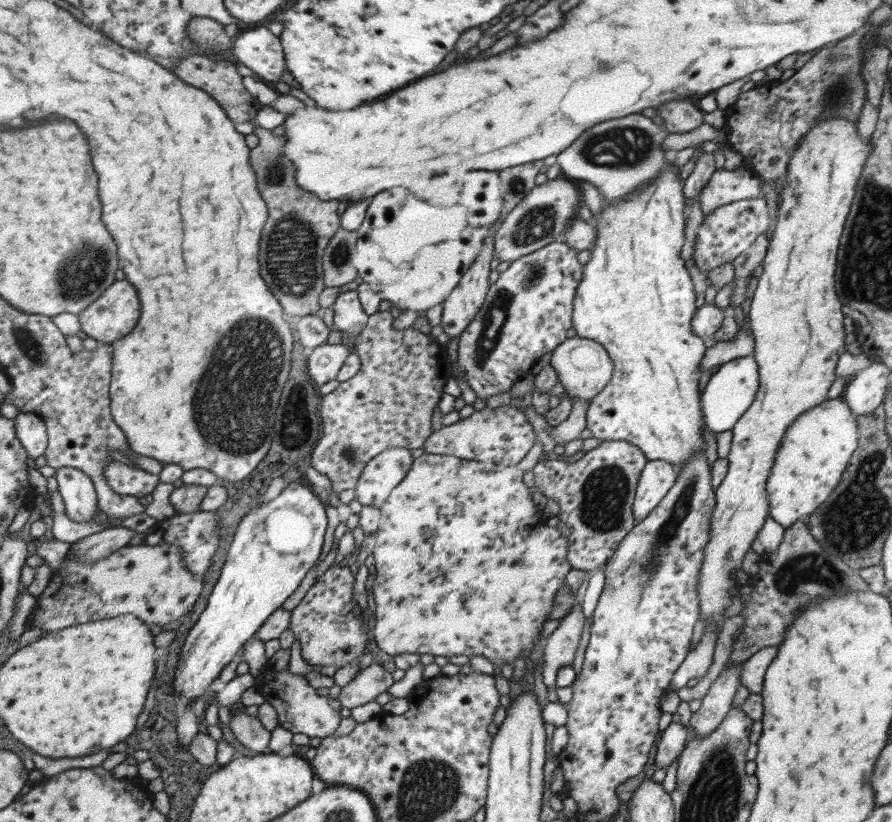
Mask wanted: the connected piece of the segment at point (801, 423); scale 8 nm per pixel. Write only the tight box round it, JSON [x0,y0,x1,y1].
[766,398,859,528]

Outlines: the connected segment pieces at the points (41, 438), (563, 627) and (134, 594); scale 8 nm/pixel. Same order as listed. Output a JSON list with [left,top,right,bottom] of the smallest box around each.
[[16,412,48,459],[541,603,585,690],[26,544,205,632]]

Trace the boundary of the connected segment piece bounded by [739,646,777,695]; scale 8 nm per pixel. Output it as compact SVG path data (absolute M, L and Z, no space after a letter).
M767 646L743 662L739 672L739 684L746 686L750 695L761 694L766 669L775 658L776 653L777 646Z

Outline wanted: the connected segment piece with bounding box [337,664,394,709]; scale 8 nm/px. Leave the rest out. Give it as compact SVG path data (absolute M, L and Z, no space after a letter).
M372 664L358 672L346 686L342 687L337 699L344 708L353 709L373 702L392 684L394 684L392 673L379 664Z

